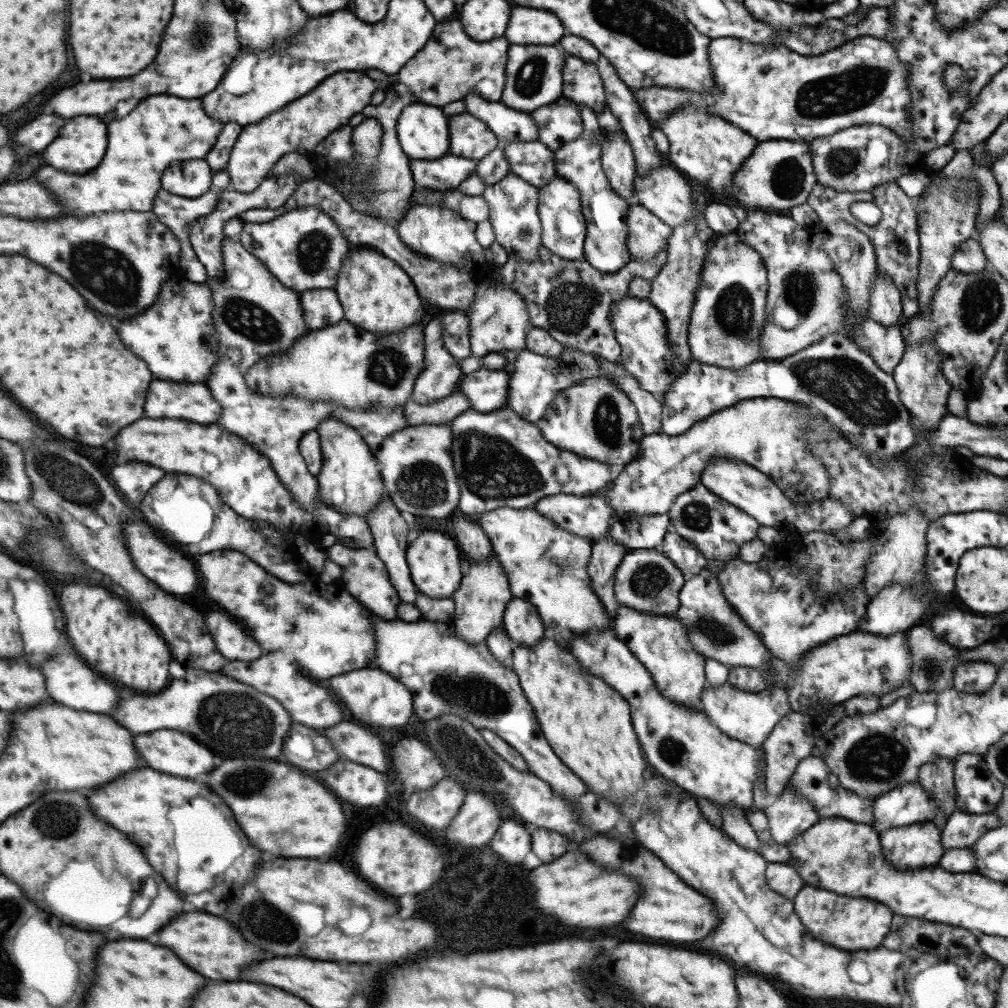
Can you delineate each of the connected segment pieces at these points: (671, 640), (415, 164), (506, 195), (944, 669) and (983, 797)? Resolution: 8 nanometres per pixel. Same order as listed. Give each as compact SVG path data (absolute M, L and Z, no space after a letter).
M618 604L611 628L615 638L627 645L631 654L645 667L656 689L665 698L687 708L702 710L700 694L705 685L704 656L686 641L686 630L674 614L661 615L639 612Z
M450 154L434 160L409 159L409 170L416 189L444 192L458 184L474 170L475 162Z
M509 173L495 184L487 185L481 196L488 206L487 221L491 225L494 241L505 250L506 256L514 256L520 262L535 260L542 233L537 212L538 188Z
M913 625L906 630L907 648L910 654L910 673L902 686L911 686L918 693L941 692L952 686L954 670L967 661L958 657L960 649L951 647L935 638L930 628L923 625Z
M961 754L955 757L952 775L957 811L975 815L991 813L1002 797L1004 784L988 771L982 755Z

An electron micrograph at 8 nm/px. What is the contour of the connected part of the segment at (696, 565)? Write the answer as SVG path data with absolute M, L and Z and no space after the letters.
M675 531L664 534L659 552L668 558L673 566L680 570L684 577L693 576L705 568L708 560L687 539L679 536Z

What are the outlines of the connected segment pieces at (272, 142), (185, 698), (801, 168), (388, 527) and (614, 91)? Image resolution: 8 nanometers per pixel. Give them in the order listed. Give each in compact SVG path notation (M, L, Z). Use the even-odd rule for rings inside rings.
M345 71L331 74L311 92L288 102L258 123L243 125L230 150L225 168L230 190L241 194L255 190L281 156L290 152L308 155L330 132L339 127L347 129L358 119L362 108L370 104L374 90L384 90L385 86L386 81L373 81L365 72Z
M185 668L181 680L171 680L171 684L155 696L133 696L119 702L121 704L111 712L111 718L131 734L161 728L187 732L219 758L280 759L289 722L292 722L274 698L217 671L195 668Z
M771 139L758 141L751 151L751 156L743 162L743 166L733 173L730 178L730 187L724 194L725 198L733 198L740 206L765 210L770 212L788 213L791 208L806 202L810 190L816 182L811 165L809 149L802 141Z
M384 492L383 497L379 499L379 503L366 514L365 520L372 534L376 555L379 557L379 560L384 563L384 570L388 574L389 582L398 594L398 599L401 603L414 604L418 591L410 579L409 567L405 560L405 551L408 543L418 535L416 524L413 523L411 525L413 526L412 529L409 529L407 532L405 521L403 521L403 518L399 515L399 511L393 506L393 502L391 502L389 494L386 492Z
M599 54L594 65L596 66L597 72L599 72L599 76L601 76L608 109L618 120L620 130L630 144L633 159L635 159L635 175L642 176L647 174L652 168L662 166L660 154L655 150L654 142L650 135L654 125L649 121L645 112L634 99L634 95L630 88L625 86L625 83L616 75L615 69L604 56Z

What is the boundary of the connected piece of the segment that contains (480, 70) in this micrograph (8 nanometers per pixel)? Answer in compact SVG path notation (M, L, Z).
M459 22L437 24L423 48L396 72L397 83L407 88L411 101L417 100L440 108L449 102L462 100L469 91L486 101L499 101L504 87L507 49L505 38L495 38L491 42L473 42L461 30Z

